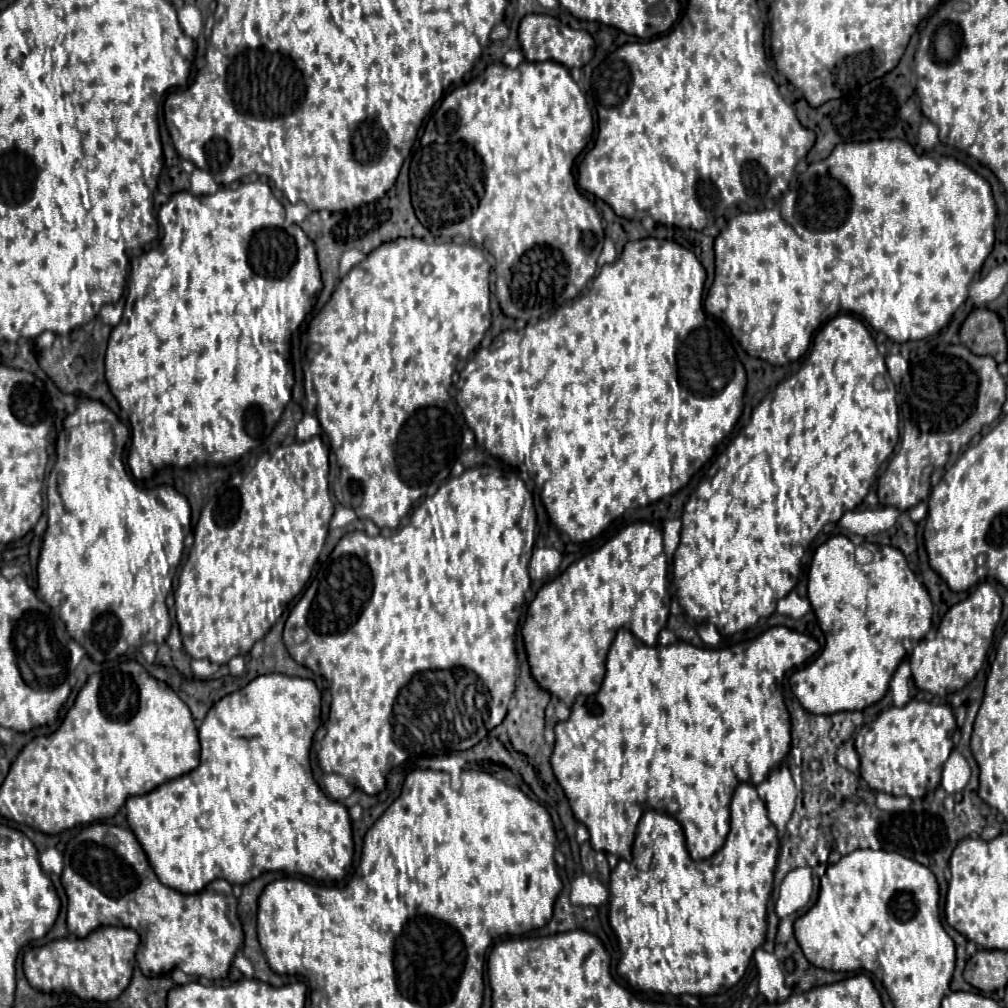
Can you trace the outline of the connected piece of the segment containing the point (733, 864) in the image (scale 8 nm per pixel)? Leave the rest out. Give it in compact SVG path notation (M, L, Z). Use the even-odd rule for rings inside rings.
M739 783L735 787L733 799L731 799L731 831L727 835L725 845L721 847L721 851L717 851L715 855L711 855L709 859L703 861L693 861L689 857L685 839L683 839L683 829L681 825L665 813L659 813L655 809L649 809L643 813L639 825L637 825L637 835L633 841L633 859L627 861L619 861L617 867L611 871L611 885L609 885L609 923L619 939L619 949L621 949L621 961L619 961L619 973L629 981L629 985L633 985L635 989L641 991L657 991L657 993L671 993L671 995L717 995L717 993L725 993L727 989L731 989L745 973L753 951L757 947L761 947L761 943L765 941L765 915L767 915L767 899L771 895L771 887L773 887L773 871L777 865L777 855L779 855L779 837L777 837L777 829L775 825L769 821L767 817L767 807L765 803L759 799L757 789L753 783Z

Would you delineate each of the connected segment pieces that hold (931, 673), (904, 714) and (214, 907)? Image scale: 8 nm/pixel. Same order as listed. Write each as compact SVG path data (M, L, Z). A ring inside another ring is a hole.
M987 581L979 583L975 591L969 593L967 599L959 601L943 615L935 639L923 639L913 645L909 663L915 685L939 697L945 697L965 687L977 675L977 671L985 661L999 615L1001 615L1001 597L997 595L995 587Z
M911 699L903 707L883 711L869 727L855 735L855 749L861 761L861 777L875 791L921 799L935 791L941 781L941 769L953 751L955 715L947 703L929 703Z
M109 823L83 827L67 843L63 863L61 883L69 899L69 933L85 937L89 929L101 925L129 925L137 929L141 939L137 963L145 975L169 973L173 967L205 979L223 979L227 975L235 953L243 945L243 929L231 883L215 879L203 891L183 895L157 879L129 829Z

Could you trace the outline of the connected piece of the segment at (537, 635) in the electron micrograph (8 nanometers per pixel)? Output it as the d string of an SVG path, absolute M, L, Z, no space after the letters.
M631 523L611 537L603 547L571 563L561 575L537 591L533 603L527 609L527 619L523 625L523 639L531 673L543 689L571 707L577 695L593 695L599 691L605 675L605 657L617 629L629 629L647 645L657 645L659 631L665 627L667 617L667 557L663 551L661 531L649 523Z

